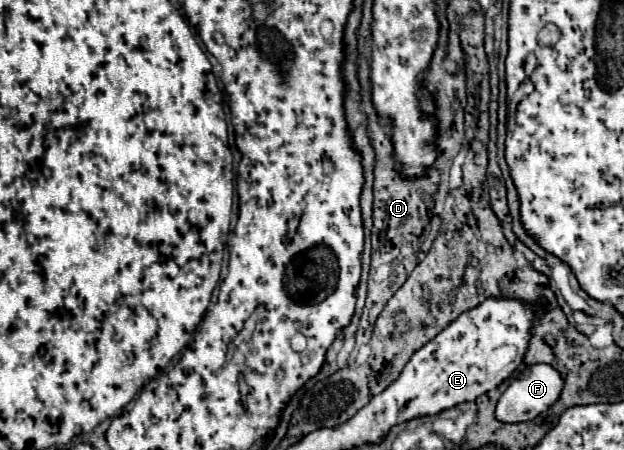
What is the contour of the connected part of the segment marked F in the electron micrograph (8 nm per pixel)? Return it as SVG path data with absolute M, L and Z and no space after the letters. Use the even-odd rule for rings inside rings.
M536 363L530 365L518 379L512 381L512 385L502 393L498 407L496 407L496 417L504 423L520 423L520 421L530 421L538 415L542 415L544 411L548 411L560 397L564 387L564 379L560 377L560 373L546 363Z

